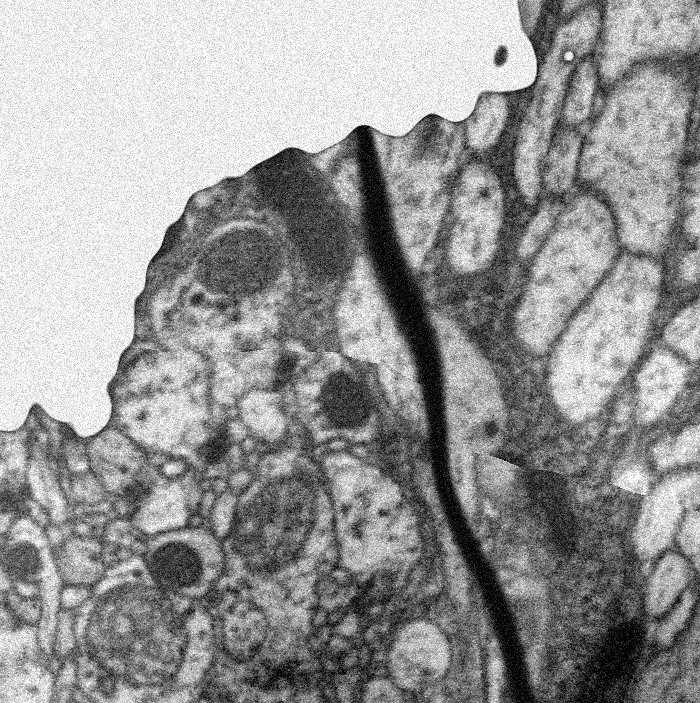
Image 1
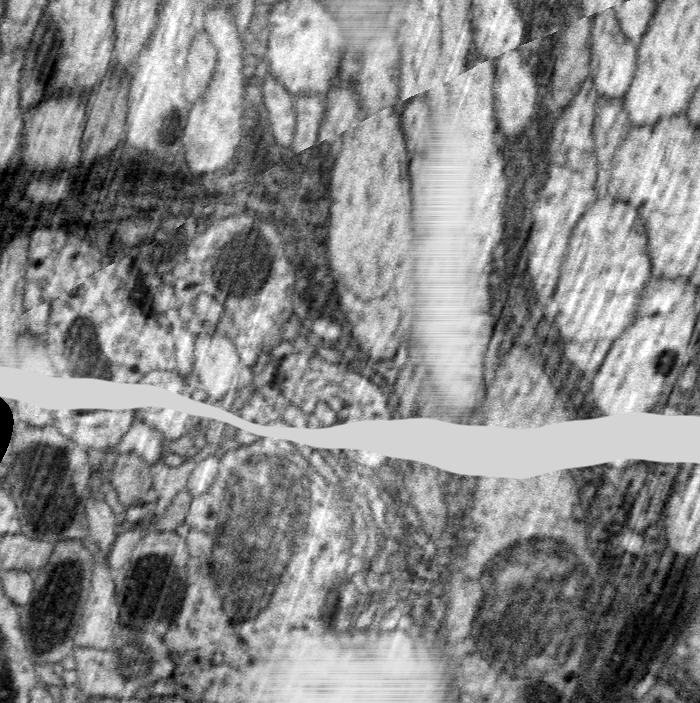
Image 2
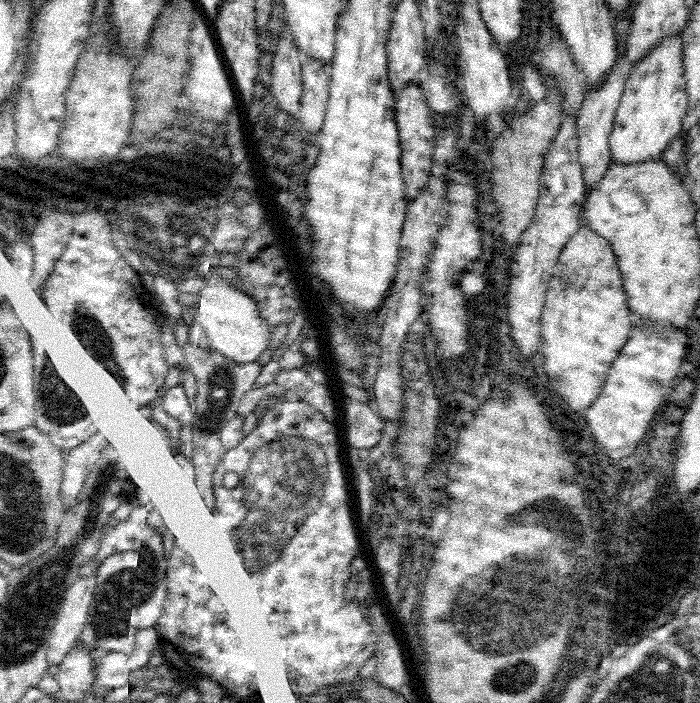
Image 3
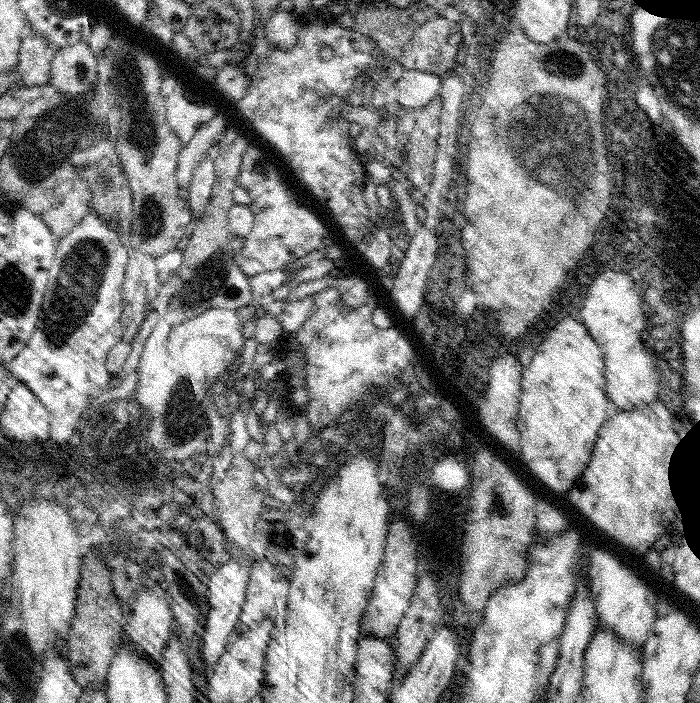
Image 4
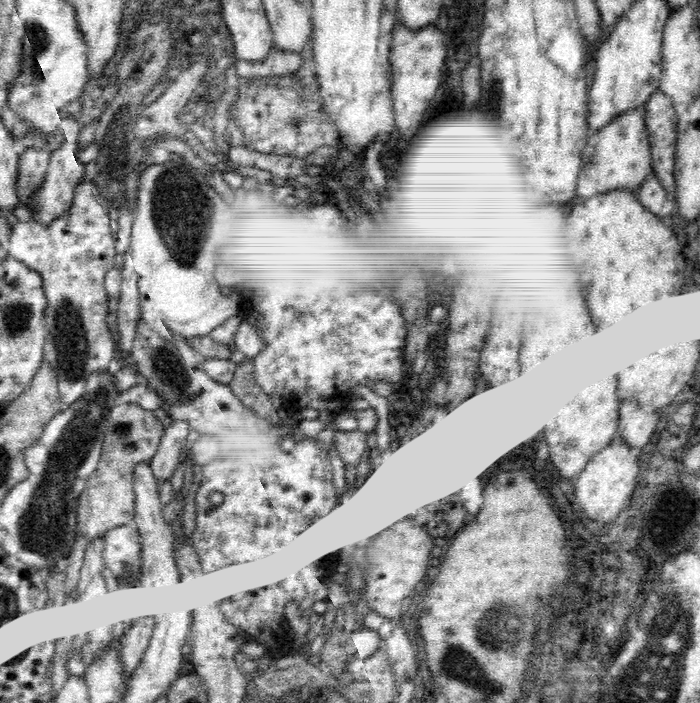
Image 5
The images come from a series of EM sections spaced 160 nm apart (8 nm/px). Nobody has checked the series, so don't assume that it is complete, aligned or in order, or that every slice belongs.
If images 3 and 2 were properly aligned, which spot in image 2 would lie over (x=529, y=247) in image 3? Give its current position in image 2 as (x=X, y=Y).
(x=543, y=235)

